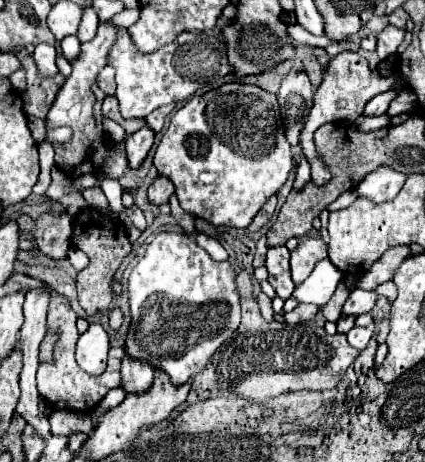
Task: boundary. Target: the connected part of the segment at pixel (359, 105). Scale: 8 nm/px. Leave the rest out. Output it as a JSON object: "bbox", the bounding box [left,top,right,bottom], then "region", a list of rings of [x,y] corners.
{"bbox":[300,52,398,186],"region":[[[342,52],[338,54],[330,66],[324,72],[324,80],[318,86],[318,90],[314,92],[314,104],[312,110],[306,118],[304,130],[300,134],[300,146],[302,146],[302,154],[306,156],[310,170],[312,170],[312,182],[316,186],[324,186],[330,182],[330,170],[326,168],[326,164],[320,160],[318,152],[314,150],[314,132],[326,124],[326,122],[352,122],[354,118],[358,118],[364,110],[364,106],[378,94],[394,90],[398,86],[396,78],[382,78],[380,74],[376,74],[374,70],[368,68],[366,58],[362,58],[360,54],[354,52]]]}

